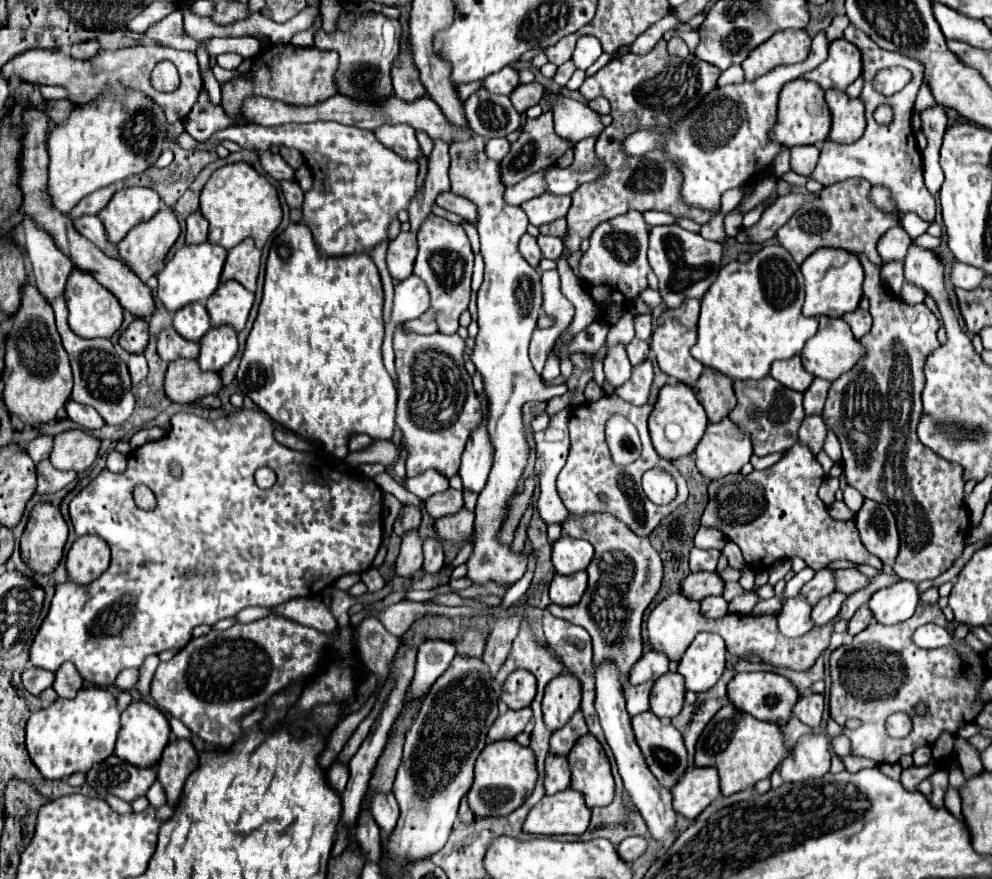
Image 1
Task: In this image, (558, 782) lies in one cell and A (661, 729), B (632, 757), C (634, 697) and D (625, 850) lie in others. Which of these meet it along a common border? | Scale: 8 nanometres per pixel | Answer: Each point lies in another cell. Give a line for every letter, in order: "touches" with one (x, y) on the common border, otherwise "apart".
A: apart
B: apart
C: apart
D: apart

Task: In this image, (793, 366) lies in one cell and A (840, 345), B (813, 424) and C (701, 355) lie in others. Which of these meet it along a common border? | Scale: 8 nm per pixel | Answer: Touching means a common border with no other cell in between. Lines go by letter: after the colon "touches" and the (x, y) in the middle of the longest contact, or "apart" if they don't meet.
A: touches (804, 369)
B: apart
C: touches (781, 359)

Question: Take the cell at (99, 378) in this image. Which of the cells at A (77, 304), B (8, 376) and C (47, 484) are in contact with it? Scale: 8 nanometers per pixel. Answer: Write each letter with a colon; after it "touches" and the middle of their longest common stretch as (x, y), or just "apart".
A: touches (71, 328)
B: touches (63, 349)
C: apart

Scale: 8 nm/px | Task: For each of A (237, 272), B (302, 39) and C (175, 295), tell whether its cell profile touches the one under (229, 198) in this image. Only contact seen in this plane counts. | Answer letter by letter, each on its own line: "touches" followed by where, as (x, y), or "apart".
A: touches (244, 239)
B: apart
C: touches (217, 245)

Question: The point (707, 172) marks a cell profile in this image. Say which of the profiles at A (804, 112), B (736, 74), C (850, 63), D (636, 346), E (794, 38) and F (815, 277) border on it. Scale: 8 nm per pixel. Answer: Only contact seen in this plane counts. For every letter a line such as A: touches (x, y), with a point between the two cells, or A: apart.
A: touches (776, 112)
B: touches (730, 84)
C: touches (821, 62)
D: apart
E: touches (783, 64)
F: apart

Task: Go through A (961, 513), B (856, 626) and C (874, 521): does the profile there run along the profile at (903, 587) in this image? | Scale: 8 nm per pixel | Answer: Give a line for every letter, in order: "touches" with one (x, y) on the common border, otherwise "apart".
A: touches (909, 580)
B: touches (871, 612)
C: apart

